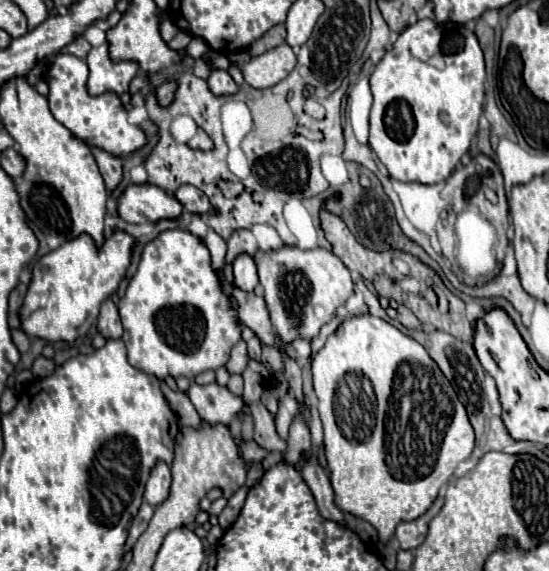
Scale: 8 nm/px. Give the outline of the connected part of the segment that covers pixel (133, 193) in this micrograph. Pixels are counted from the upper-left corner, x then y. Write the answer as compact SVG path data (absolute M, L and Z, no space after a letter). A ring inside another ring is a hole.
M132 183L118 199L118 215L126 223L152 223L162 217L178 217L180 211L180 201L152 183Z

